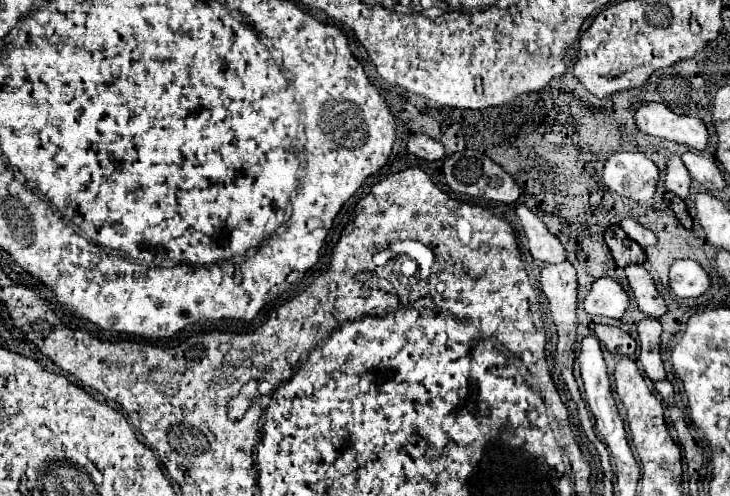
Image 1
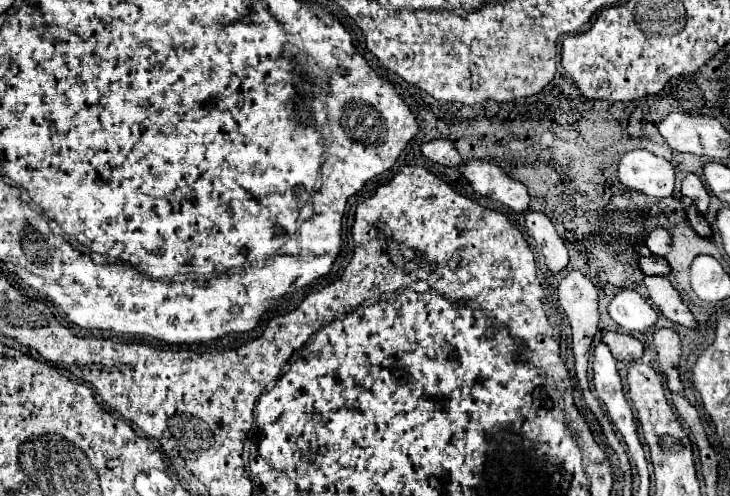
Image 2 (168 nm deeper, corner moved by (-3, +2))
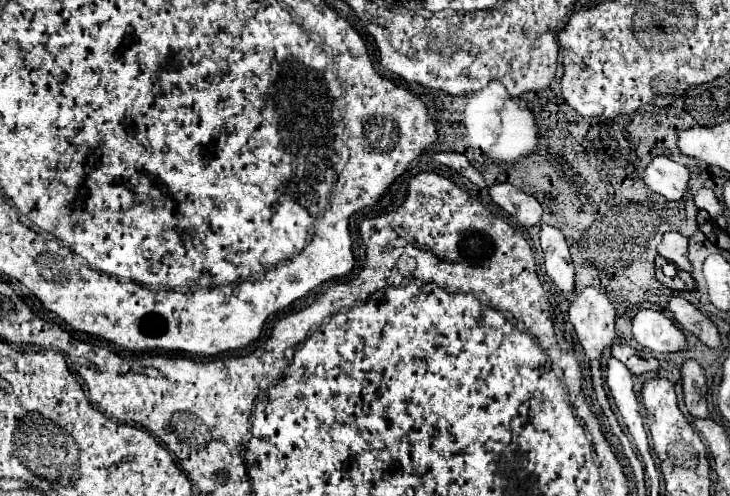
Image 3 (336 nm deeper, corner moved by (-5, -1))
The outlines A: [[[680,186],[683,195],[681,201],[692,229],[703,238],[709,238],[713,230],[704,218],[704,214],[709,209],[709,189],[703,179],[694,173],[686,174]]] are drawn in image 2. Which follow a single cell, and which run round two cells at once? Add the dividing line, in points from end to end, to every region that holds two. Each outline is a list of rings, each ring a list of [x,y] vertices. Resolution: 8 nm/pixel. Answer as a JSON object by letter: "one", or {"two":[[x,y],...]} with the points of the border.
{"A":{"two":[[683,197],[689,197],[703,215]]}}

